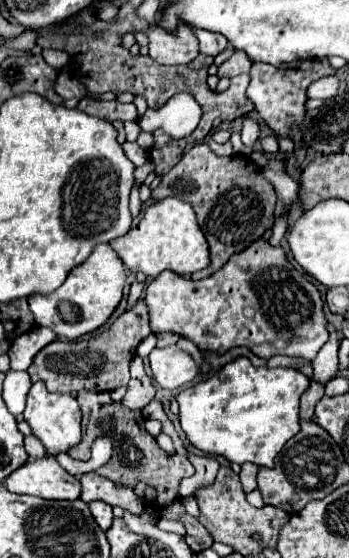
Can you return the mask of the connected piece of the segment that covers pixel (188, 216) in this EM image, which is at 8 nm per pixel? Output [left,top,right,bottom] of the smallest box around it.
[111,198,211,280]

